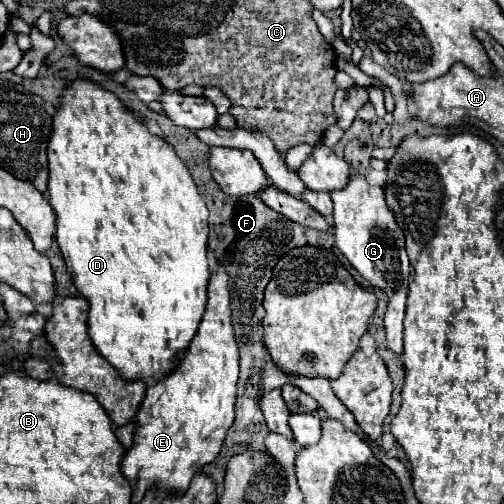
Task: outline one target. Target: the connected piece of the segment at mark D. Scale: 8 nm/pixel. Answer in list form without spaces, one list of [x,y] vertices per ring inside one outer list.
[[[78,78],[70,82],[62,96],[60,106],[52,114],[52,130],[48,140],[48,166],[50,166],[50,178],[48,178],[48,192],[50,192],[50,204],[56,212],[56,242],[62,250],[62,256],[66,260],[66,268],[72,274],[72,280],[80,294],[88,298],[90,302],[90,314],[88,314],[88,334],[92,336],[92,342],[96,342],[96,348],[106,360],[122,374],[126,380],[142,378],[146,386],[152,386],[160,376],[168,374],[176,360],[182,358],[182,350],[188,348],[192,336],[198,330],[198,322],[204,314],[206,306],[206,286],[210,280],[210,266],[208,266],[208,208],[198,194],[198,188],[184,166],[184,162],[176,156],[176,150],[160,136],[152,136],[134,114],[128,112],[128,108],[122,104],[122,100],[112,94],[110,90],[104,90],[92,80]]]

